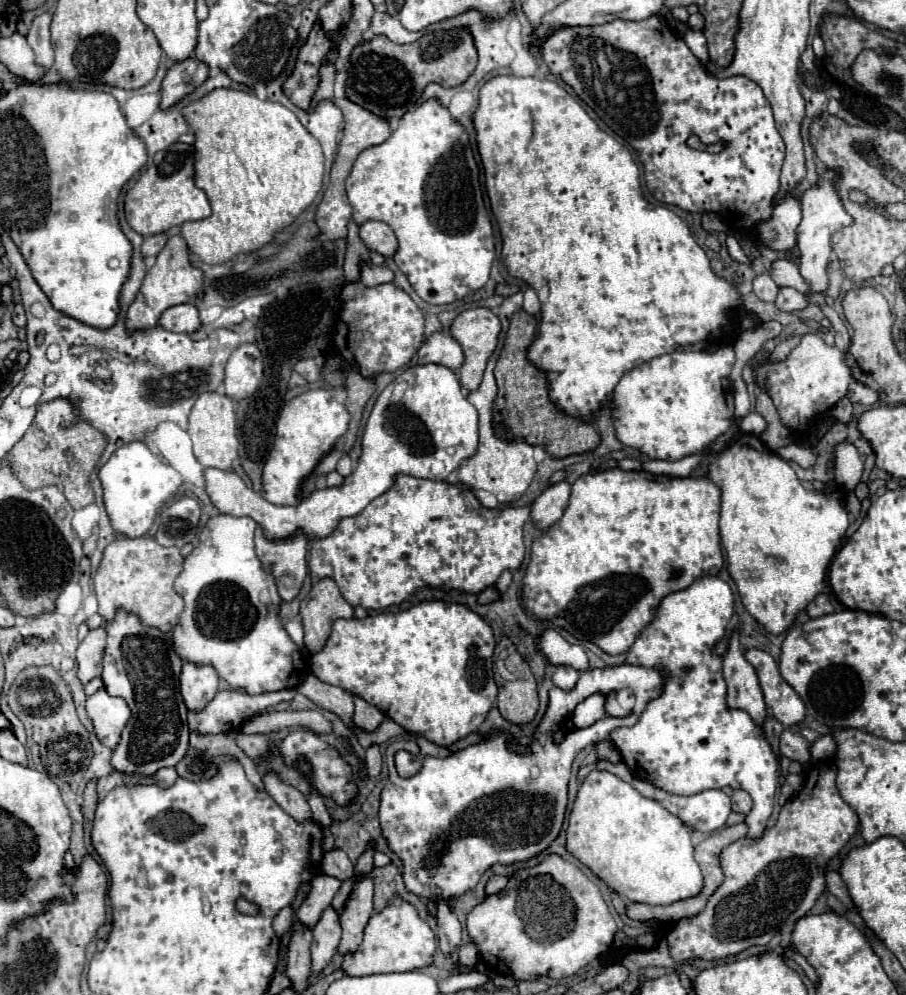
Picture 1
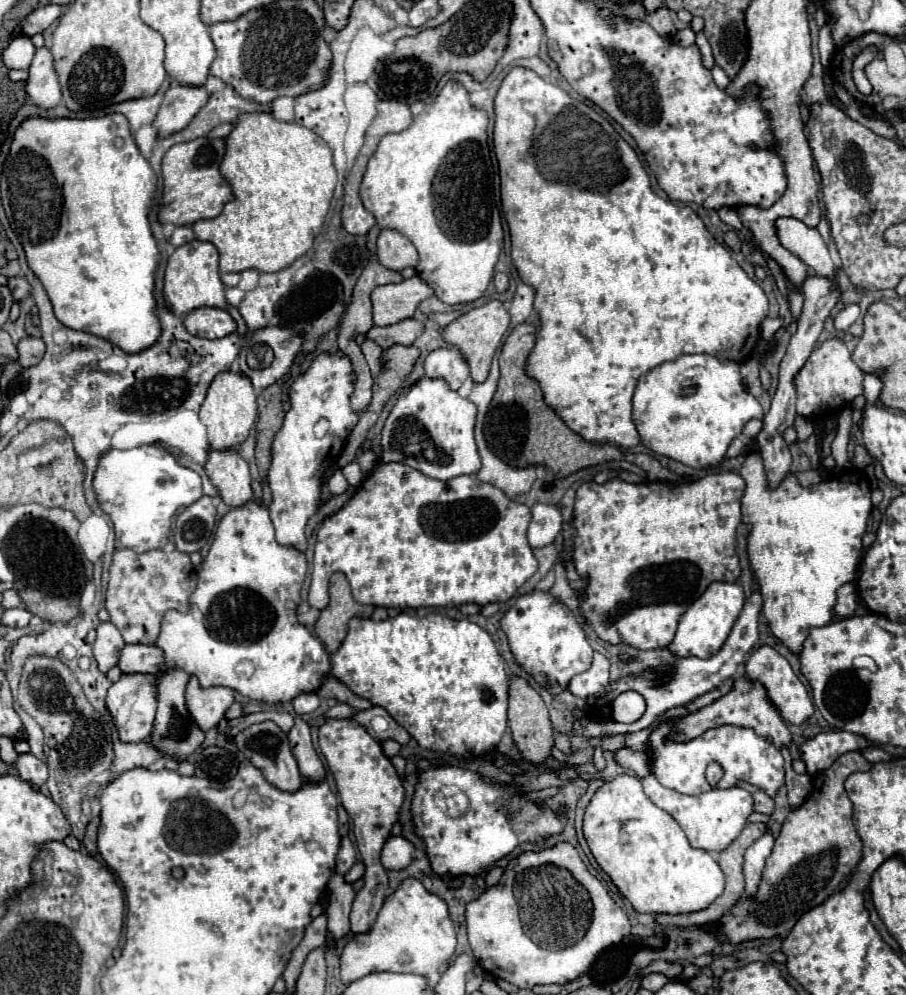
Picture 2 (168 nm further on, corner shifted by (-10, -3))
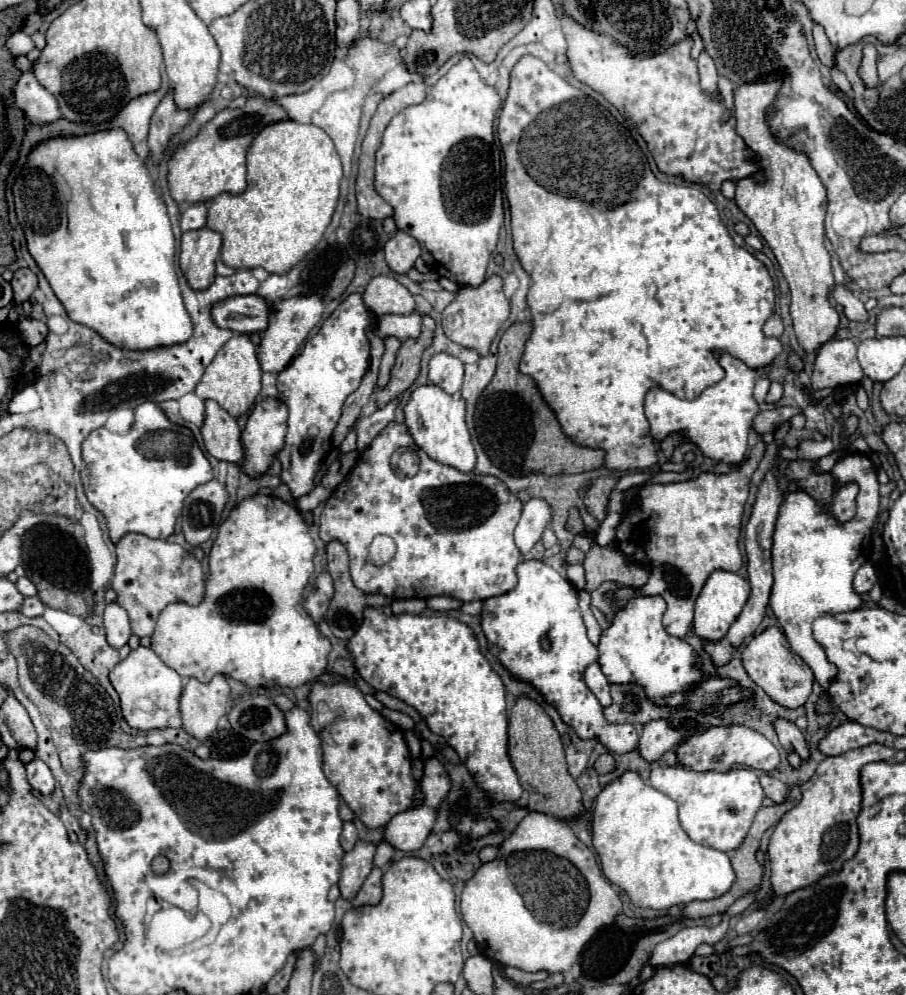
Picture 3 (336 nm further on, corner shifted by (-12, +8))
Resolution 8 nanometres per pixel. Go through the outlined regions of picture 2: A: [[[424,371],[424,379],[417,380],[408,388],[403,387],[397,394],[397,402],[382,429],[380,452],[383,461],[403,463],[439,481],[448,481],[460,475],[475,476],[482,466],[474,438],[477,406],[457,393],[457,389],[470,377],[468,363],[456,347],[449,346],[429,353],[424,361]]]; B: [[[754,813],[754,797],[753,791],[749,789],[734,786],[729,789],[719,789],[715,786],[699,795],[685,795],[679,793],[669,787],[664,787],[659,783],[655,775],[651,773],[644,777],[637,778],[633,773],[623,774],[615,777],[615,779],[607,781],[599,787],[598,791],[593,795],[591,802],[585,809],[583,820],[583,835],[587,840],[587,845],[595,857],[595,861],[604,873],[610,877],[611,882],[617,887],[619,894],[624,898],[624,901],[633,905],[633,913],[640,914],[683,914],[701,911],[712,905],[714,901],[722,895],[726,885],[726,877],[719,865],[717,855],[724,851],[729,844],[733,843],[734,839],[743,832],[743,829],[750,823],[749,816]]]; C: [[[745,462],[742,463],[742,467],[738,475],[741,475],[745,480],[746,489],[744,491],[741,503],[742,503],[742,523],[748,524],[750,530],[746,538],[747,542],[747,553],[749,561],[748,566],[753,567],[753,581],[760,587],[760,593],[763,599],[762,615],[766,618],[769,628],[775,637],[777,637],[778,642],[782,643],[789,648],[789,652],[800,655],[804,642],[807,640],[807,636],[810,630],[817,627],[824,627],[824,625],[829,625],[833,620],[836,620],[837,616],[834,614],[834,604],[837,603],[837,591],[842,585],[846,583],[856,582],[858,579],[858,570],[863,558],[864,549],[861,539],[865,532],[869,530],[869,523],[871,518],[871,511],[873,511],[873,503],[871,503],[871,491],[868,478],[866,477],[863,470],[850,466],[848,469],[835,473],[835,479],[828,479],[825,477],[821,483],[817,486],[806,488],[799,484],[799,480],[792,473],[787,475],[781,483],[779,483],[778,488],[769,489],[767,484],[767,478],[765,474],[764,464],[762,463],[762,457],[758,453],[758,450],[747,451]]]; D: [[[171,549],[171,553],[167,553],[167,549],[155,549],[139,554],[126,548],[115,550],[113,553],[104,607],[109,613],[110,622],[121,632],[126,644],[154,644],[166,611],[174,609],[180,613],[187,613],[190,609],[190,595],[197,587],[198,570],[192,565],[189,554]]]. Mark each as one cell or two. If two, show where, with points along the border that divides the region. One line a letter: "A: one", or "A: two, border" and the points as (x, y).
A: two, border (425, 376), (442, 378), (456, 392)
B: two, border (642, 780), (644, 793), (680, 826), (688, 842), (695, 848), (711, 851), (716, 855)
C: one
D: one

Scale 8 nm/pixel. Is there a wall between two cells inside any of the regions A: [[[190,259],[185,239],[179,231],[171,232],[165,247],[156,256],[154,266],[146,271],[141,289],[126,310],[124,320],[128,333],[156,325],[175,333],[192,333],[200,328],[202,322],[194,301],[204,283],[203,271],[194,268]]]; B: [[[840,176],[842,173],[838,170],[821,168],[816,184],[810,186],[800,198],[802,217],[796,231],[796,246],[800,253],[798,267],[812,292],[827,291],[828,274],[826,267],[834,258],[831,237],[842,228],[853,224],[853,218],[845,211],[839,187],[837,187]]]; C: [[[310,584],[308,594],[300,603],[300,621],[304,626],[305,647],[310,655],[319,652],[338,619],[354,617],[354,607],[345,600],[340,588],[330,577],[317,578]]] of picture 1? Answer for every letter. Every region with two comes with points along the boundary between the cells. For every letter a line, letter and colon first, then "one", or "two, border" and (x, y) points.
A: two, border (193, 303), (184, 302), (169, 306), (158, 317), (158, 324)
B: one
C: one

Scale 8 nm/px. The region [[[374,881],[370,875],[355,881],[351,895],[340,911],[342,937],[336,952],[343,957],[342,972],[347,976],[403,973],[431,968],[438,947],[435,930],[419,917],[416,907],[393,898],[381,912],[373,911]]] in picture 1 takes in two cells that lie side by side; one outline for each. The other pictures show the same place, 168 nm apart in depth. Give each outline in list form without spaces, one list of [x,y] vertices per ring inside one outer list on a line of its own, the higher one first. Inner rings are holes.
[[[370,875],[355,881],[351,895],[340,911],[342,937],[336,952],[342,957],[355,953],[363,941],[365,927],[373,915],[374,881]]]
[[[393,898],[381,912],[373,913],[365,927],[363,941],[355,953],[343,957],[342,972],[347,976],[403,973],[431,968],[433,955],[438,947],[435,930],[419,917],[416,907]]]

